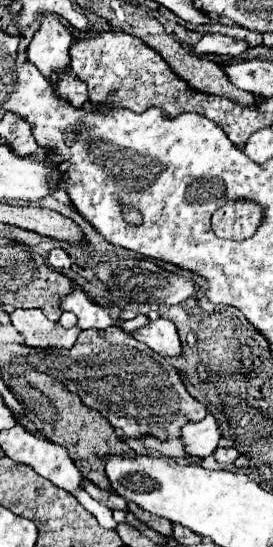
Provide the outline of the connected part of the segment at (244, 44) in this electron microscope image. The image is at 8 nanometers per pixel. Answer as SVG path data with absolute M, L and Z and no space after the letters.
M206 33L196 45L194 51L198 55L224 55L224 57L238 57L248 49L248 41L232 39L220 33Z

